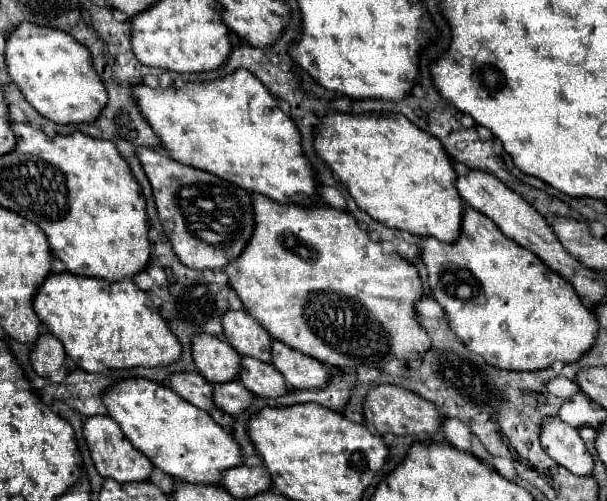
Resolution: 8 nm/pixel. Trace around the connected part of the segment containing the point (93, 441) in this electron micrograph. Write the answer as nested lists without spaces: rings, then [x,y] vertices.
[[[94,415],[84,419],[84,439],[90,457],[94,461],[94,467],[98,473],[102,473],[104,479],[110,477],[120,483],[126,483],[126,481],[146,481],[150,477],[152,463],[148,461],[148,457],[144,457],[138,449],[132,447],[132,443],[124,437],[120,427],[108,415]]]

